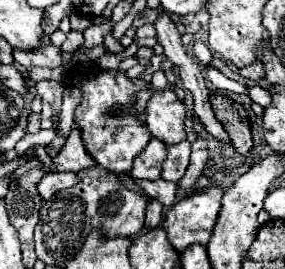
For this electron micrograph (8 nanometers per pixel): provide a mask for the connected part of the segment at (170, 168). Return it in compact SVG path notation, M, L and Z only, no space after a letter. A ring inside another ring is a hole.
M184 141L176 147L168 147L168 157L166 157L164 169L162 169L162 179L178 183L186 173L188 157L190 157L190 143L188 141Z

